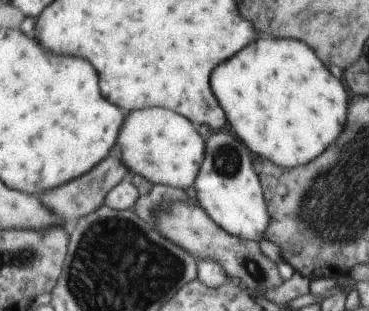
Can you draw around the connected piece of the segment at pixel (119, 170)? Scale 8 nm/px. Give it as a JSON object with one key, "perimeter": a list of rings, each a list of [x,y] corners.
{"perimeter":[[[115,147],[105,160],[102,160],[92,172],[82,176],[80,179],[72,180],[62,187],[57,187],[52,191],[40,195],[41,201],[53,213],[56,213],[61,220],[68,220],[71,224],[92,213],[98,207],[103,205],[103,201],[107,193],[116,187],[126,175],[129,174],[129,169],[124,165],[121,156],[119,155],[119,148]]]}

